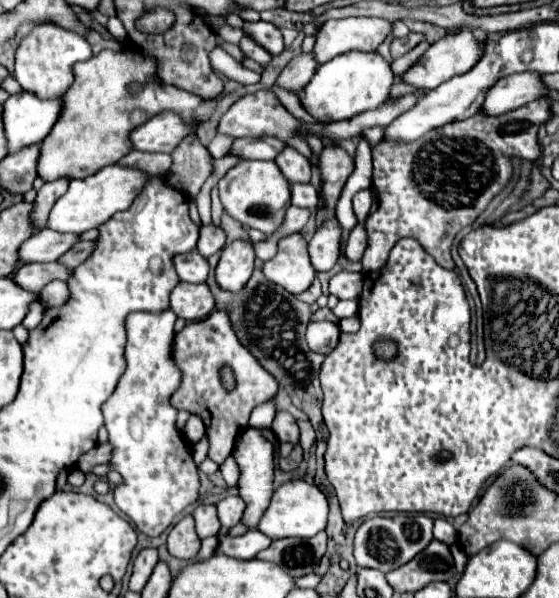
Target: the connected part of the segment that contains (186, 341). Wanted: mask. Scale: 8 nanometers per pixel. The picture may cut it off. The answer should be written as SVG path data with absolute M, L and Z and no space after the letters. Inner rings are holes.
M221 310L211 312L205 320L187 322L187 326L175 334L173 356L183 370L183 382L173 394L171 404L175 404L177 410L189 410L191 414L201 414L203 408L211 412L209 418L203 418L211 444L209 458L217 464L223 464L233 452L233 444L239 430L247 426L251 410L277 396L277 382L267 370L261 368L261 364L251 356L251 352L243 350L243 344L239 344L235 332L231 332L227 312ZM225 366L233 370L233 390L227 390L223 386L221 370Z

